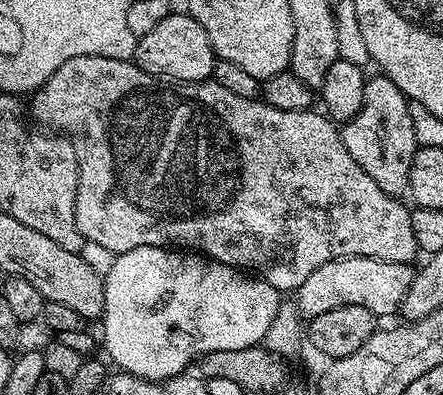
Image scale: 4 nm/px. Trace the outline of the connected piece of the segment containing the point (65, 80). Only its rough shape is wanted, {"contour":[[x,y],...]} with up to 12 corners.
{"contour":[[132,60],[33,90],[75,223],[295,291],[410,264],[324,112]]}

